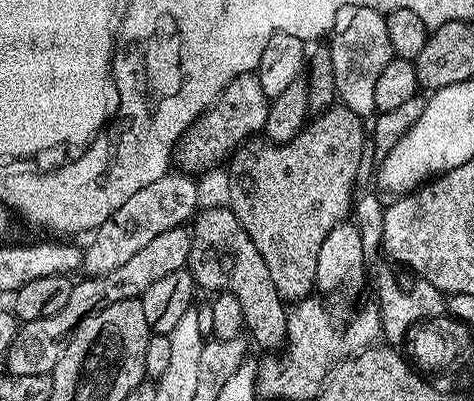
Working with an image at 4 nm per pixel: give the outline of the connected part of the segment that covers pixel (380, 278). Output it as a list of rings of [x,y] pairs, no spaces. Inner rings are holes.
[[[361,191],[354,199],[353,220],[358,225],[363,243],[363,254],[366,256],[367,271],[369,276],[374,280],[375,294],[377,296],[377,309],[381,316],[381,329],[384,341],[389,344],[399,344],[404,341],[407,329],[411,327],[412,320],[418,316],[425,315],[427,318],[439,317],[446,315],[448,303],[444,293],[441,293],[437,287],[432,286],[431,282],[423,279],[416,279],[415,286],[409,290],[402,290],[400,284],[391,275],[392,267],[388,264],[378,266],[376,262],[378,256],[382,253],[383,238],[383,218],[385,217],[385,206],[371,192]]]

